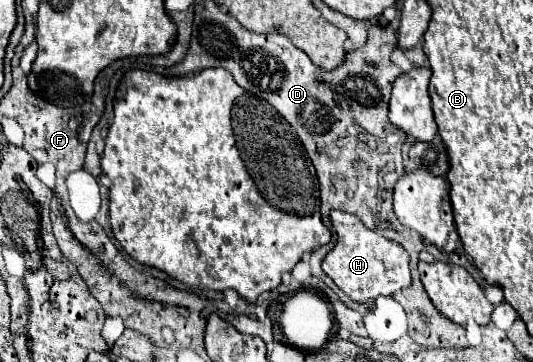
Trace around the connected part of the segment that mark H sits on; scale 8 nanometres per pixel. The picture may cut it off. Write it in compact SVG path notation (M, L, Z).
M332 210L330 222L338 234L338 240L322 260L322 270L346 296L350 296L354 302L368 302L378 296L392 296L396 290L410 284L408 252L398 242L368 230L360 218L342 210Z

